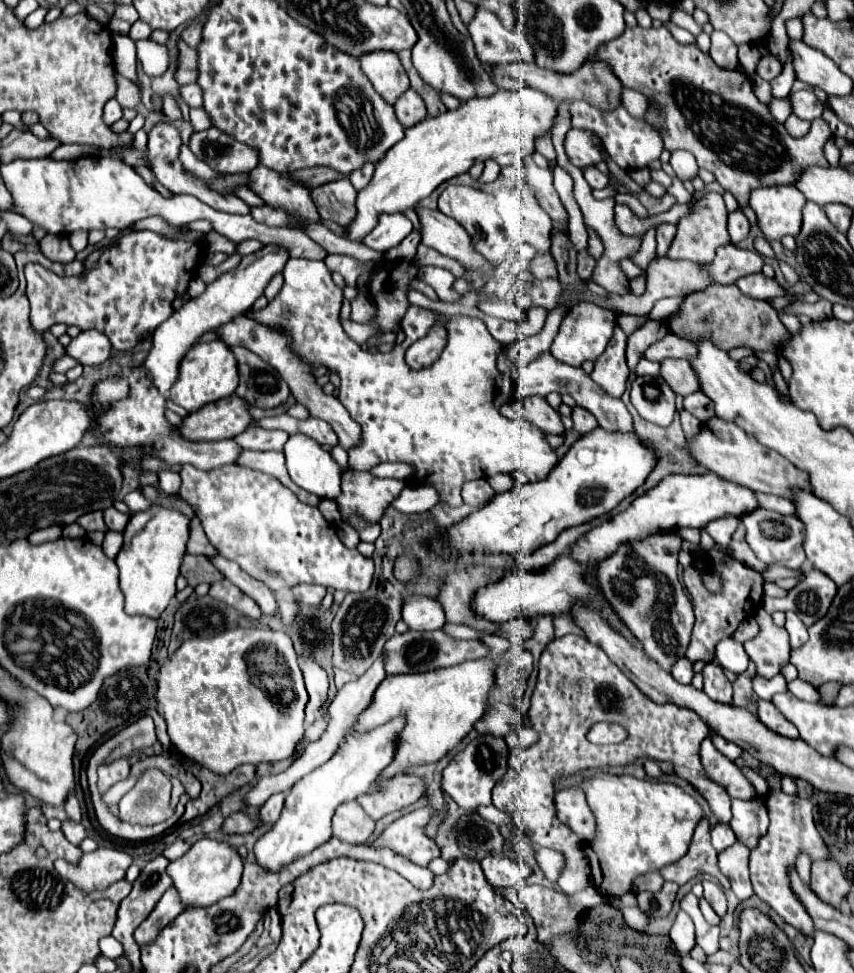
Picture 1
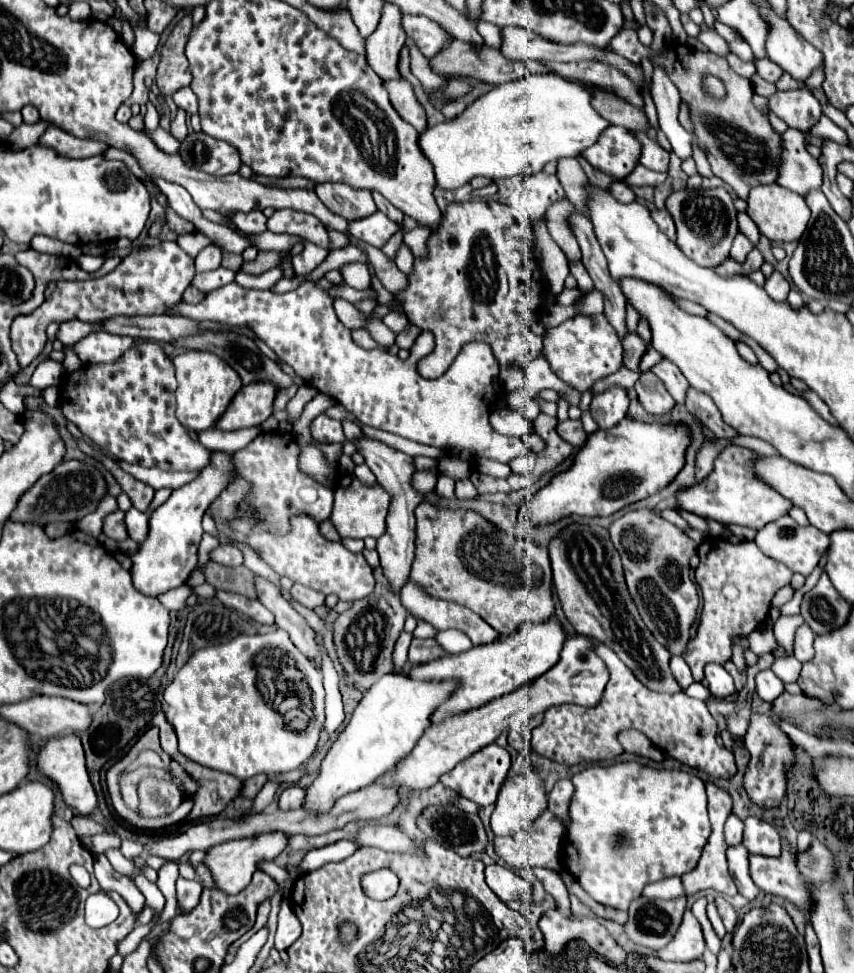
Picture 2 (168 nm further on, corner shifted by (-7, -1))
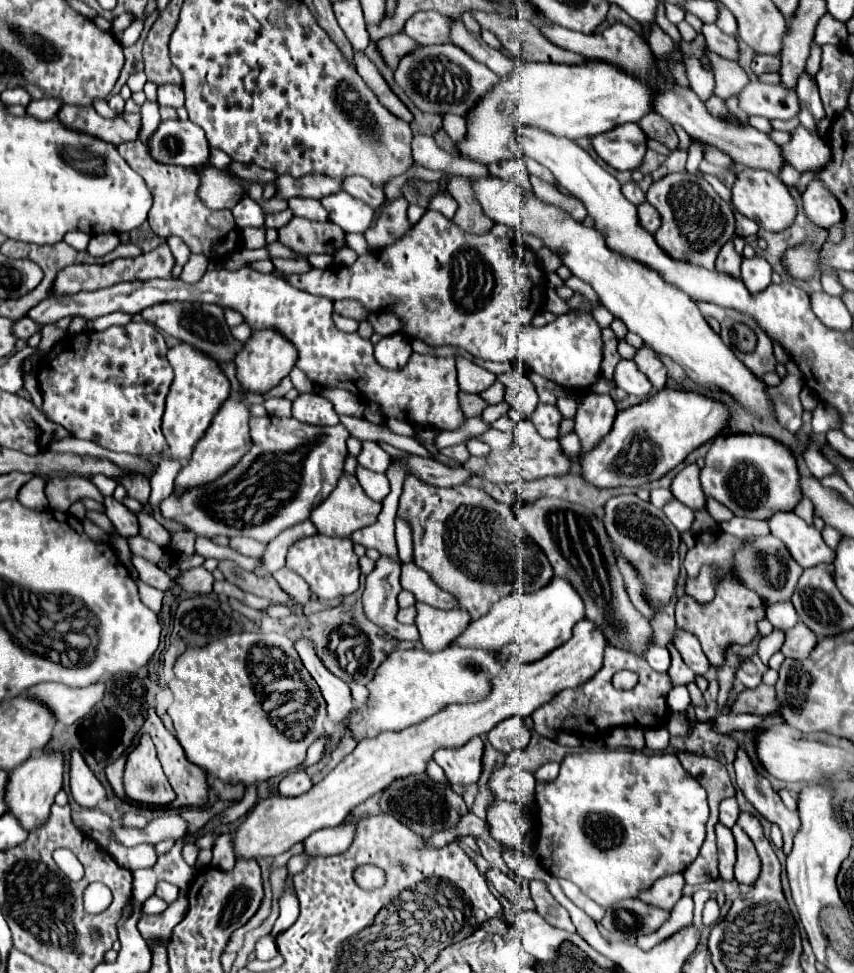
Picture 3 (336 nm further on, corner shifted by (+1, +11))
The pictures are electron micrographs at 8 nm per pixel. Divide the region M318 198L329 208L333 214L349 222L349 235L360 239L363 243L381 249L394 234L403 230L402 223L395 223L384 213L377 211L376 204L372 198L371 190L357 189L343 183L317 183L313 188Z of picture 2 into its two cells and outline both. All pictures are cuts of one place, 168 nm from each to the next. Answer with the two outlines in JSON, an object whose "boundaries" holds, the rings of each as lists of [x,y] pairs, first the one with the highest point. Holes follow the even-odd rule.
{"boundaries":[[[[317,183],[313,189],[333,214],[349,223],[362,220],[377,211],[371,190],[357,189],[343,183]]],[[[376,211],[362,220],[349,223],[348,234],[381,249],[400,230],[403,230],[402,223],[395,223],[384,213]]]]}

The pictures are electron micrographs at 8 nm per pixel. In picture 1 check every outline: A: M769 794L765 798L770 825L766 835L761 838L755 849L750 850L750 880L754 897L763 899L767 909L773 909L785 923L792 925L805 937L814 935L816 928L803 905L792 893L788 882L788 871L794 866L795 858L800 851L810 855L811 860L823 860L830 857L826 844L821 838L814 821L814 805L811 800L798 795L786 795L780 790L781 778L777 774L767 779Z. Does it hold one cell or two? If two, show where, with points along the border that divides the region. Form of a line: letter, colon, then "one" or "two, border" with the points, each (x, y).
A: one

